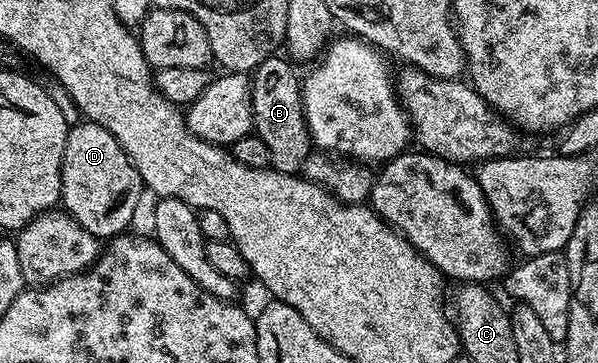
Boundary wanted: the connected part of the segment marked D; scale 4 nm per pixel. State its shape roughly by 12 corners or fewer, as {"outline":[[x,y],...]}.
{"outline":[[70,126],[61,203],[87,233],[128,232],[143,184],[107,129]]}

